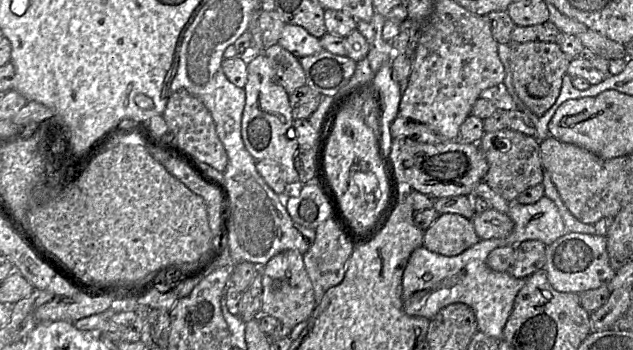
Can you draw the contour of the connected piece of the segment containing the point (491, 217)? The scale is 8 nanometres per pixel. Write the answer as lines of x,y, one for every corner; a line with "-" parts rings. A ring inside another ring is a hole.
494,208
476,213
471,222
481,240
506,238
514,229
512,219

